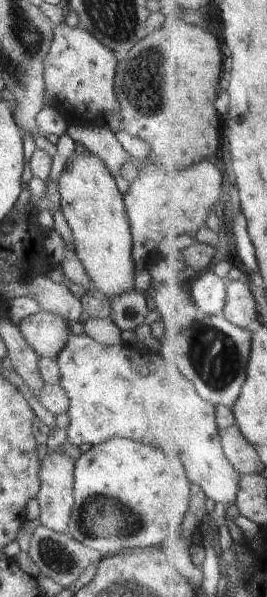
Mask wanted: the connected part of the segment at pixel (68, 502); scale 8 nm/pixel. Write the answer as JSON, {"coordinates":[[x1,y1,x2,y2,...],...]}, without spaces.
{"coordinates":[[49,450,39,463,40,489,35,495,43,525,68,534,68,522,74,505,73,471,75,462,62,451]]}

